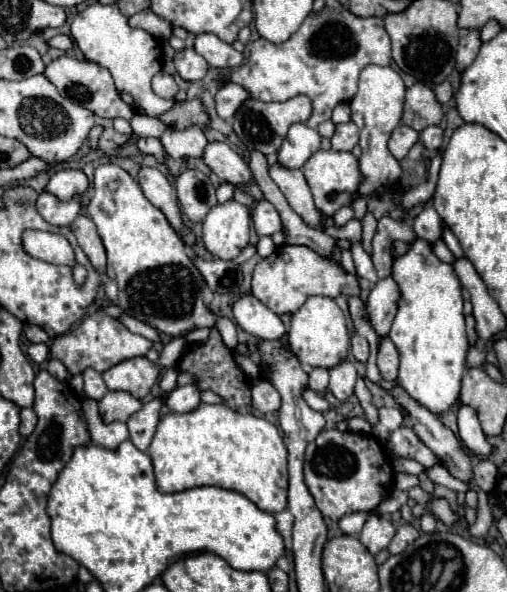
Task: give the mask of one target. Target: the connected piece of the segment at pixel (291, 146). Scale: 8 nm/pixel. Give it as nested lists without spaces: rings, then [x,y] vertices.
[[[295,123],[289,127],[289,133],[277,153],[277,163],[287,169],[301,169],[305,161],[319,151],[319,133],[305,123]]]

